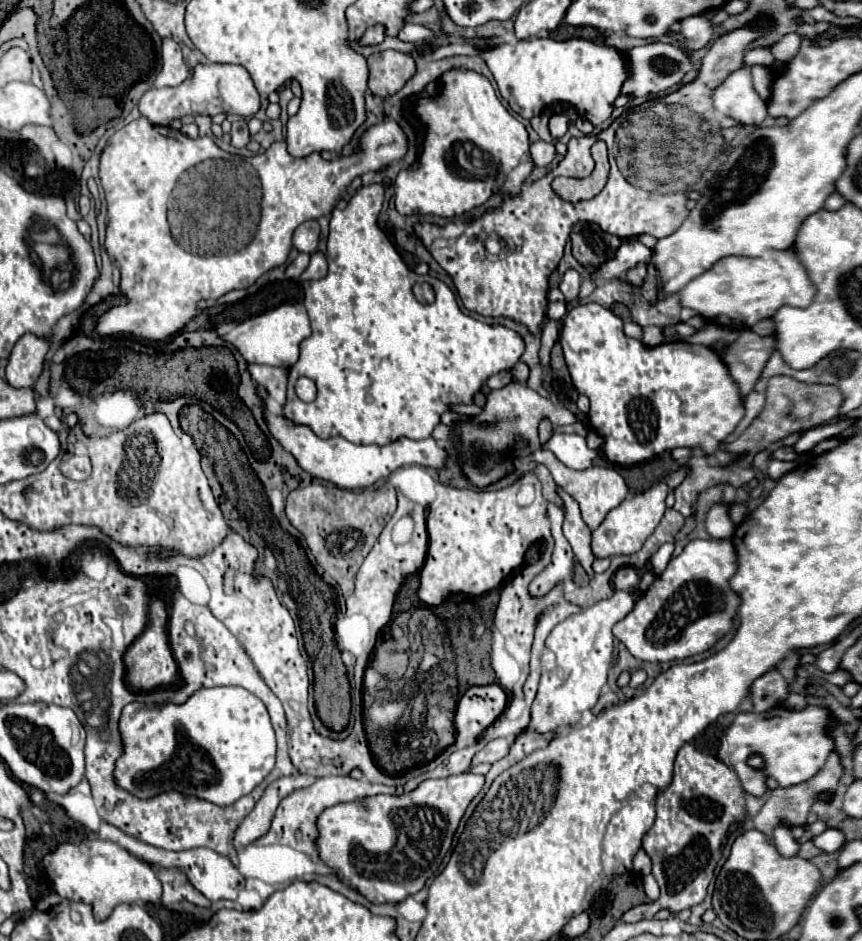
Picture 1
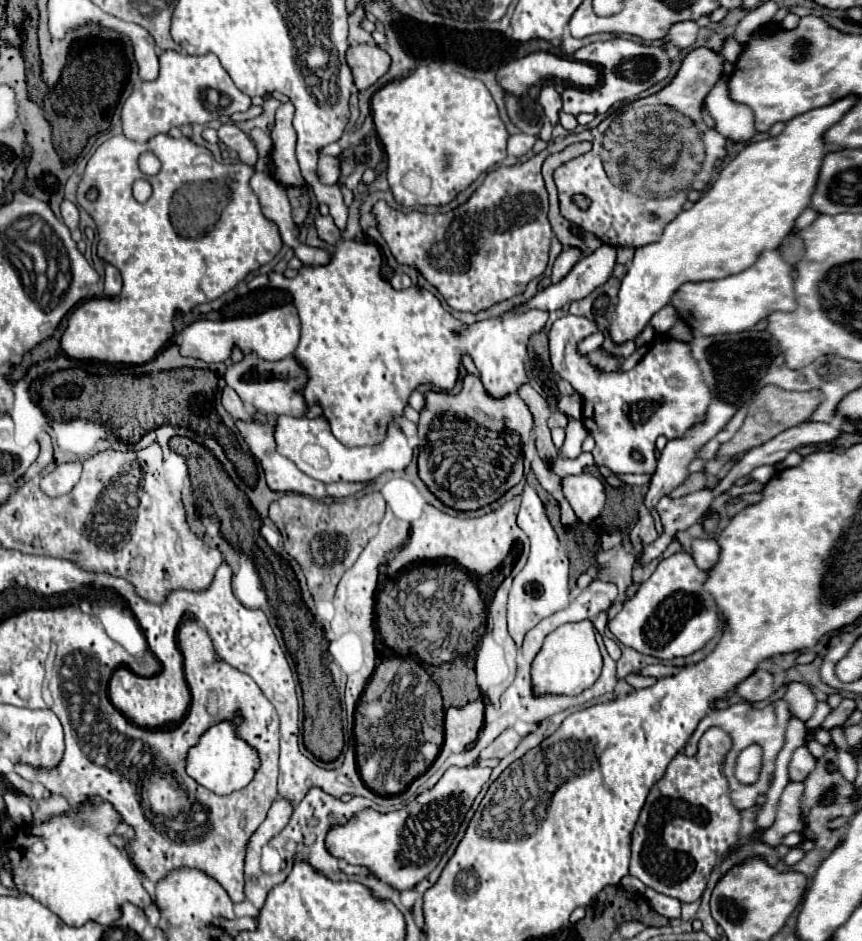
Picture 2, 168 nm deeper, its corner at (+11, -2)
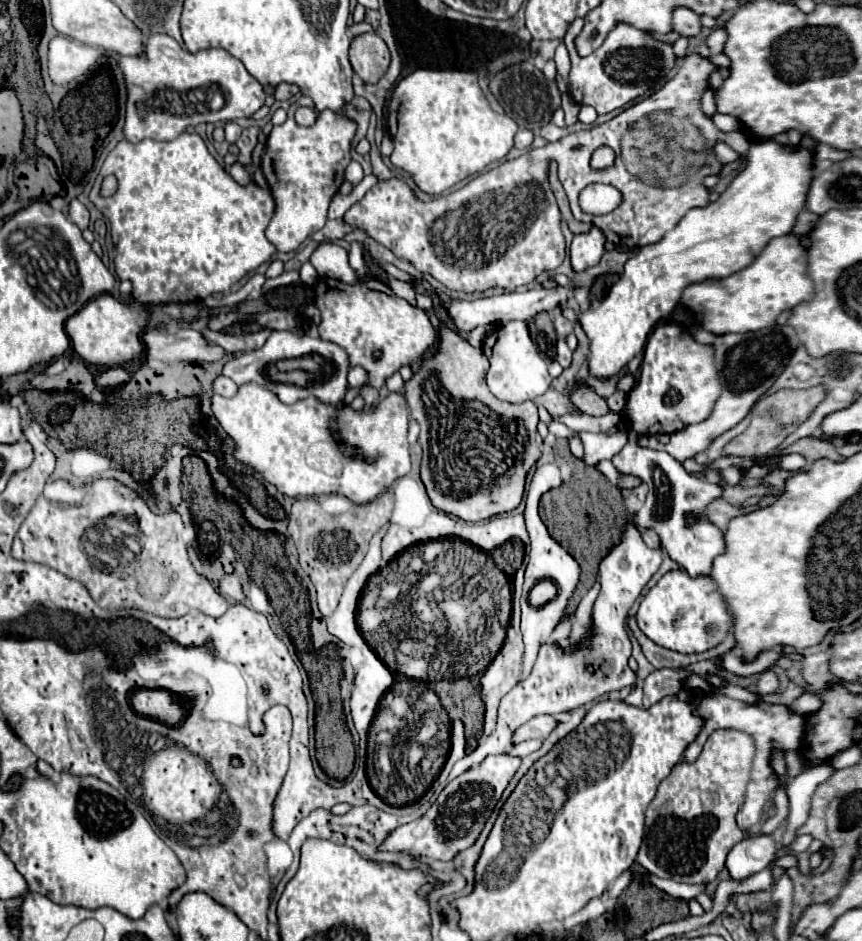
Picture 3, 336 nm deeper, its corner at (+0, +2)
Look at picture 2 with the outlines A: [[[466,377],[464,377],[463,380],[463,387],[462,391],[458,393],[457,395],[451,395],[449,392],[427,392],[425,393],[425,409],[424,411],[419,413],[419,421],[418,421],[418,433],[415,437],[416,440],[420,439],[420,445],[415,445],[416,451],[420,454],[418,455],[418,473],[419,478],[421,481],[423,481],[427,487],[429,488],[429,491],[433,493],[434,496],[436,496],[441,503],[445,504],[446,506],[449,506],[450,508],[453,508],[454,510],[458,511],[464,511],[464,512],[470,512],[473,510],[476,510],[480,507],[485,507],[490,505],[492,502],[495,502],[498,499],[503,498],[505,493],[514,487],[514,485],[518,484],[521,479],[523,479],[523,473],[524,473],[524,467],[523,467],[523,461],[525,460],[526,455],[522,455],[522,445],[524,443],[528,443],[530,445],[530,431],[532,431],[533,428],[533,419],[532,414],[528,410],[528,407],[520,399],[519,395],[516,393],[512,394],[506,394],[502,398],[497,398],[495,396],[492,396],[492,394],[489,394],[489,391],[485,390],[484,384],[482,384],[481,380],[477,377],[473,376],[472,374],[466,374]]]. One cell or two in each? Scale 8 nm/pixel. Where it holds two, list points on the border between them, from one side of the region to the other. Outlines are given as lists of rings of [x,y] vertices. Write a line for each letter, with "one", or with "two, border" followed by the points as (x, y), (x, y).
A: one

